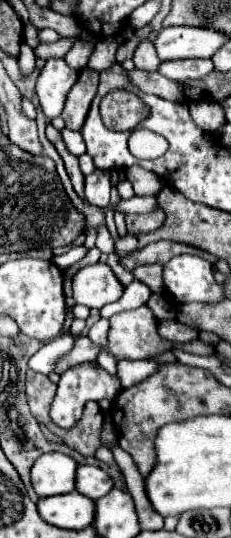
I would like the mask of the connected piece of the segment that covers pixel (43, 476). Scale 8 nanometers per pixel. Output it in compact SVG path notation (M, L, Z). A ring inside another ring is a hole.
M46 453L32 467L32 485L40 497L62 495L76 489L78 463L64 453Z

